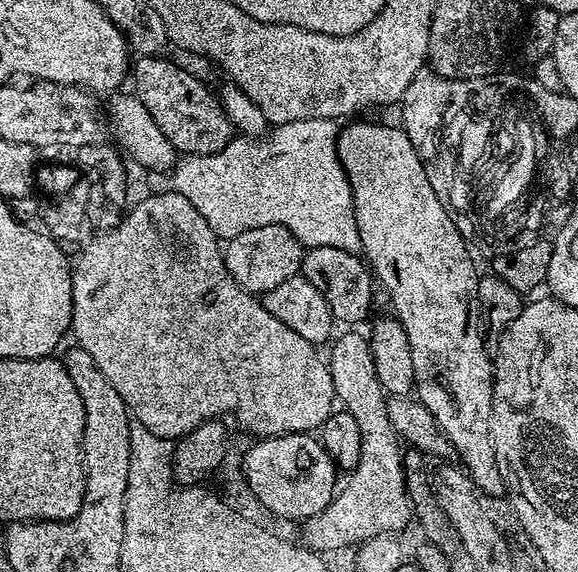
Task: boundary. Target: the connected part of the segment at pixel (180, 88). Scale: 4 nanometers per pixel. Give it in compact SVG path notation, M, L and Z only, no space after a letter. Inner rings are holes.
M139 56L133 62L133 78L136 98L149 108L149 116L157 120L157 128L165 132L169 144L175 146L180 155L212 154L221 152L233 137L233 127L229 116L223 110L218 93L215 94L195 74L182 70L167 56Z

